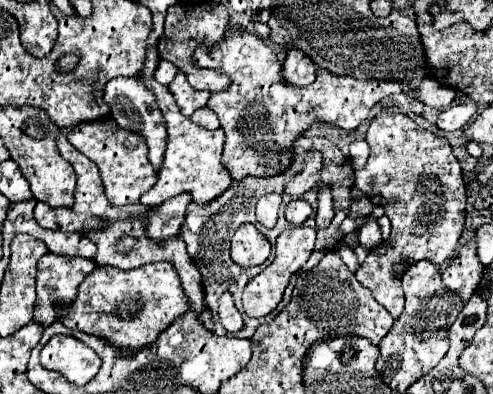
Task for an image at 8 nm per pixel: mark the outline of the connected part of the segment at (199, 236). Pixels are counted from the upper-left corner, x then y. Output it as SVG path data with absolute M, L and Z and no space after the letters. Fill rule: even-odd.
M243 176L239 182L233 182L231 188L227 188L221 196L217 196L215 200L207 202L207 204L195 204L191 202L187 208L187 216L185 222L181 226L181 238L187 244L187 252L193 260L193 264L197 266L197 270L201 272L201 280L203 280L203 294L205 294L205 304L211 310L213 318L217 318L217 302L221 298L221 294L231 292L231 294L241 294L243 288L247 286L247 282L251 280L251 274L247 268L235 264L231 260L231 238L235 234L235 230L245 224L251 222L255 224L267 238L271 244L275 244L277 236L287 230L287 220L283 218L283 214L279 214L277 226L273 228L265 228L257 222L255 218L255 204L259 202L261 196L267 196L271 192L279 192L281 190L281 176Z

